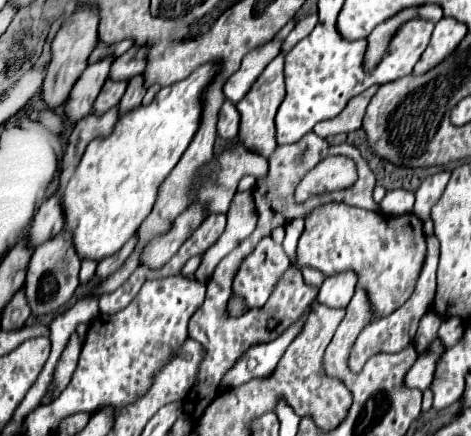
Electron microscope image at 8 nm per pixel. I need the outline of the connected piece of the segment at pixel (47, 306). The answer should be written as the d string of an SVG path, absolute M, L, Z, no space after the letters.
M64 228L60 234L56 234L54 238L38 246L34 250L34 258L30 260L30 270L26 274L24 286L26 286L26 296L30 302L32 314L46 316L46 314L58 312L58 308L72 298L78 286L78 272L80 272L80 258L76 254L70 230Z

